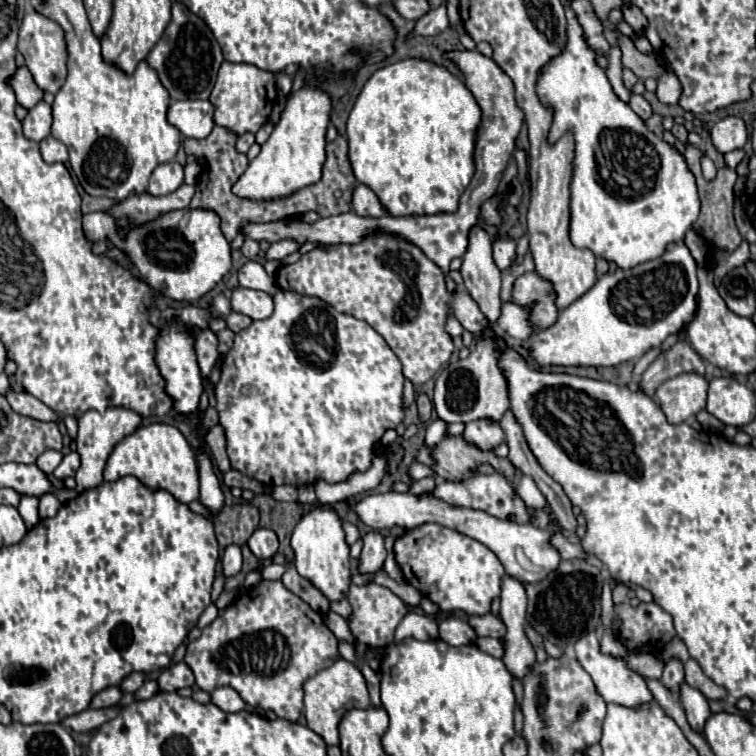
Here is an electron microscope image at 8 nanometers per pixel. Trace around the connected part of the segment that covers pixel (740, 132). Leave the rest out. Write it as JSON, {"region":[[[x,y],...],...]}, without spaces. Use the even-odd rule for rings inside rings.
{"region":[[[726,117],[718,121],[712,129],[712,143],[720,153],[730,153],[734,149],[742,149],[748,141],[746,123],[740,117]]]}

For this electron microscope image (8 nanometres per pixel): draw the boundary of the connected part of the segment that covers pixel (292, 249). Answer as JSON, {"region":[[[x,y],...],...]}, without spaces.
{"region":[[[282,239],[282,241],[278,241],[278,243],[272,243],[270,249],[266,251],[266,259],[278,259],[278,261],[282,261],[282,259],[286,259],[288,255],[296,253],[296,249],[300,249],[300,245],[302,245],[302,243],[298,243],[298,241],[294,241],[294,239]]]}

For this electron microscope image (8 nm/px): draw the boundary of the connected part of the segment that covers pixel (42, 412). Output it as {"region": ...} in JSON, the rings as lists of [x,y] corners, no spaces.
{"region":[[[8,389],[6,399],[8,399],[10,407],[20,415],[26,415],[26,417],[32,417],[38,421],[56,421],[58,419],[56,411],[46,407],[42,401],[38,401],[30,393],[14,393],[12,389]]]}

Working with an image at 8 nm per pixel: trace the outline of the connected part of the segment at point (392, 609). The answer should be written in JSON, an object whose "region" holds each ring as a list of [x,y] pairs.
{"region":[[[366,583],[366,585],[350,585],[348,589],[348,601],[352,605],[352,615],[348,619],[348,627],[354,635],[354,639],[368,647],[386,647],[392,643],[396,625],[406,617],[408,607],[388,589],[378,583]]]}

